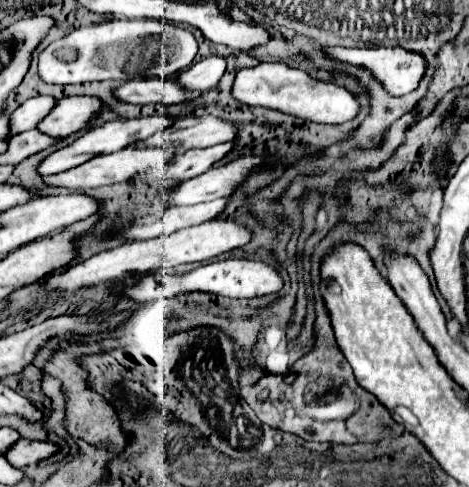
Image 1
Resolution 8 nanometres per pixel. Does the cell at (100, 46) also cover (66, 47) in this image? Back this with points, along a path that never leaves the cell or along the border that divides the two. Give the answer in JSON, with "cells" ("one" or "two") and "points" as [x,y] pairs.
{"cells":"one","points":[[96,41]]}

